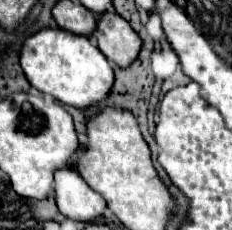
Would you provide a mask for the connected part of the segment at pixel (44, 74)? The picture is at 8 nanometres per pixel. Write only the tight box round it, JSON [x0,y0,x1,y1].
[20,27,114,109]

